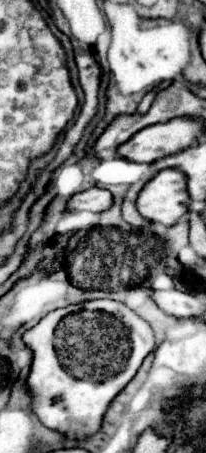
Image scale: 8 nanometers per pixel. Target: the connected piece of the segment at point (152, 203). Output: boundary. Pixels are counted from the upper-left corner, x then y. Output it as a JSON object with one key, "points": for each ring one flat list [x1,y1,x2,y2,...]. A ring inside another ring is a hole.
{"points":[[175,168,157,172,139,192,137,210,147,222,159,222,165,226,175,224,189,208,189,194,185,178]]}

